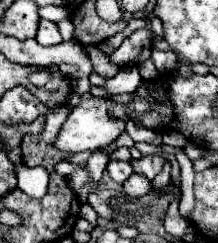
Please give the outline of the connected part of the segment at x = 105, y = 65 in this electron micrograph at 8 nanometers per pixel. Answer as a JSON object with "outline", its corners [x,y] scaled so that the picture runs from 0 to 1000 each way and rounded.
{"outline":[[[390,185],[385,198],[417,239],[431,296],[472,321],[509,321],[546,296],[550,280],[514,263],[500,235],[486,230],[454,198],[408,198],[404,185]]]}

